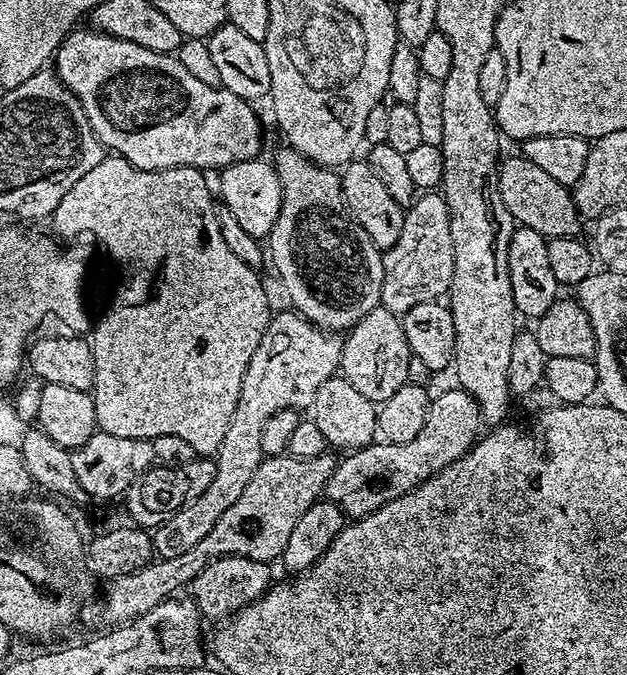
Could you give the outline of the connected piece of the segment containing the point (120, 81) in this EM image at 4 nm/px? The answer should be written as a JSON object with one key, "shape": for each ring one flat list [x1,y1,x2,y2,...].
{"shape":[[73,30,64,37,54,57,54,71,72,91,75,103,82,106,94,134,109,153,120,156,135,168,151,172,157,168,187,167,219,170,261,155,264,136,252,109,255,107,249,101,230,94,225,88,206,86,175,55,146,50,138,42,114,38,99,30,80,31]]}

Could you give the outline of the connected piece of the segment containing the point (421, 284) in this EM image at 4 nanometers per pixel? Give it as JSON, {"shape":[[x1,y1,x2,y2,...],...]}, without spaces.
{"shape":[[428,190,417,195,404,213,398,242,383,253,383,258,380,302,386,310,403,314,421,302,447,297,450,278,454,278,454,242,450,238,448,207,439,191]]}

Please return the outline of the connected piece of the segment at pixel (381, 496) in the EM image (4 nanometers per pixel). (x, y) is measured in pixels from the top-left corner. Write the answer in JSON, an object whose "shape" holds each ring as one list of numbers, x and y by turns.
{"shape":[[452,386,449,392,432,396,432,404,426,414,426,422,418,435,410,442,385,444,373,442,365,448,349,451,345,460,336,465,326,489,327,499,333,500,344,511,345,517,369,516,386,502,414,490,426,482,435,472,446,470,450,462,462,458,472,449,482,432,478,402,469,392]]}

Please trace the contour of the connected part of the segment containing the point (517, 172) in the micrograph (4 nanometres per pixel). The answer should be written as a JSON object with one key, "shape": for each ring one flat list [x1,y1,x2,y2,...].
{"shape":[[523,154,505,155,500,162,498,190,506,210,510,210,513,221,519,227,538,230,546,237,574,236,579,237,582,217,572,200,571,191,562,182,554,182,539,166,534,166]]}

